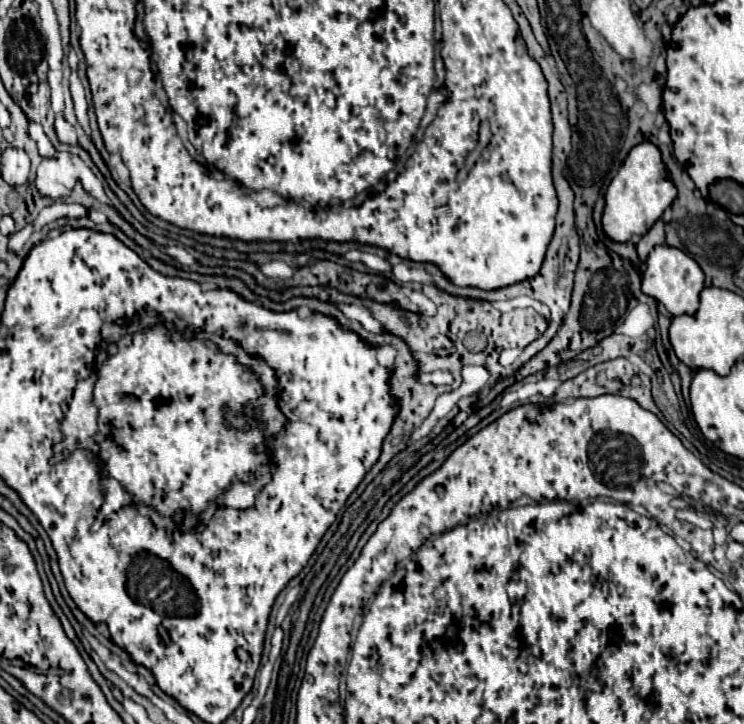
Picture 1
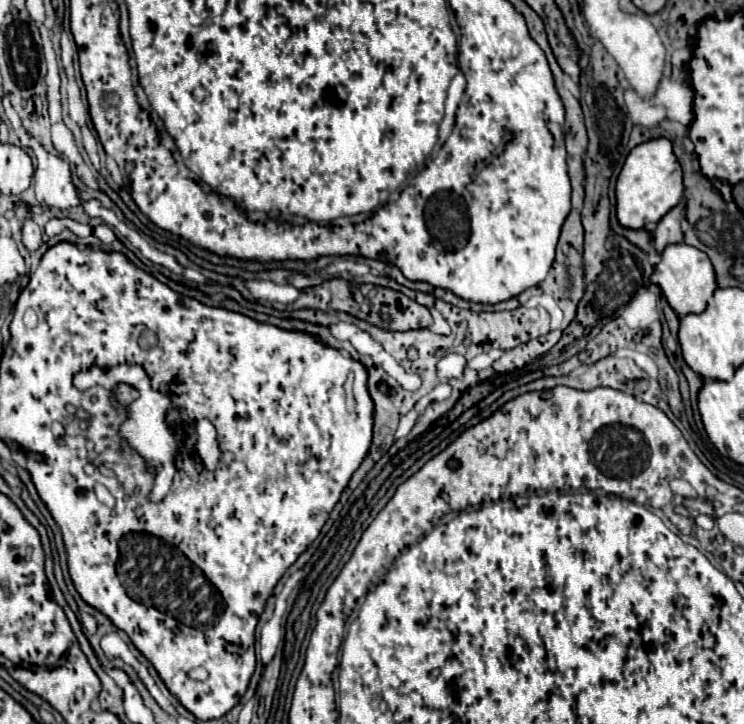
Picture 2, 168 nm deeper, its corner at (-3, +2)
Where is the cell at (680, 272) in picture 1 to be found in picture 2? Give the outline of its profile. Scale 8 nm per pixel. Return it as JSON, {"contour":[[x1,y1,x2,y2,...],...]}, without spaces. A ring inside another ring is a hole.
{"contour":[[669,244,663,254,661,254,661,262,655,266,653,274,651,274,651,284,657,284,663,292,663,296,667,298,669,306,679,314,679,318,683,318,685,314,699,314,705,310,709,296,715,292,717,284,715,284,715,272,713,266,709,262,709,258,687,244]]}

